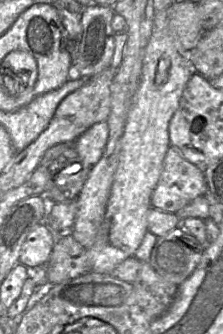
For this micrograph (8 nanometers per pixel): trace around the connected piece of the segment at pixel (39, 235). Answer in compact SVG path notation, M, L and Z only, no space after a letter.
M46 222L36 225L22 245L19 262L26 267L46 266L56 239Z

